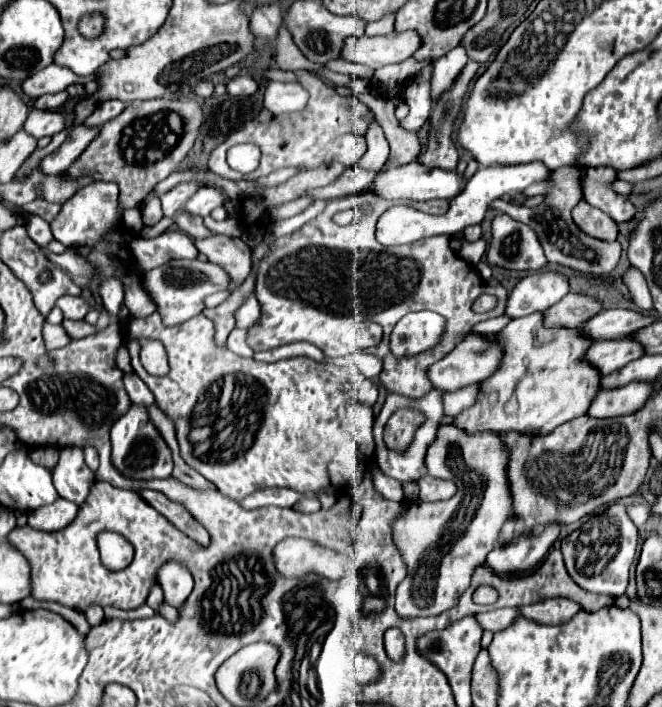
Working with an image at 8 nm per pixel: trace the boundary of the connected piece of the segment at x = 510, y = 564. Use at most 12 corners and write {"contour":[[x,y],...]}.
{"contour":[[561,526],[495,546],[487,566],[497,576],[531,572],[547,556]]}

